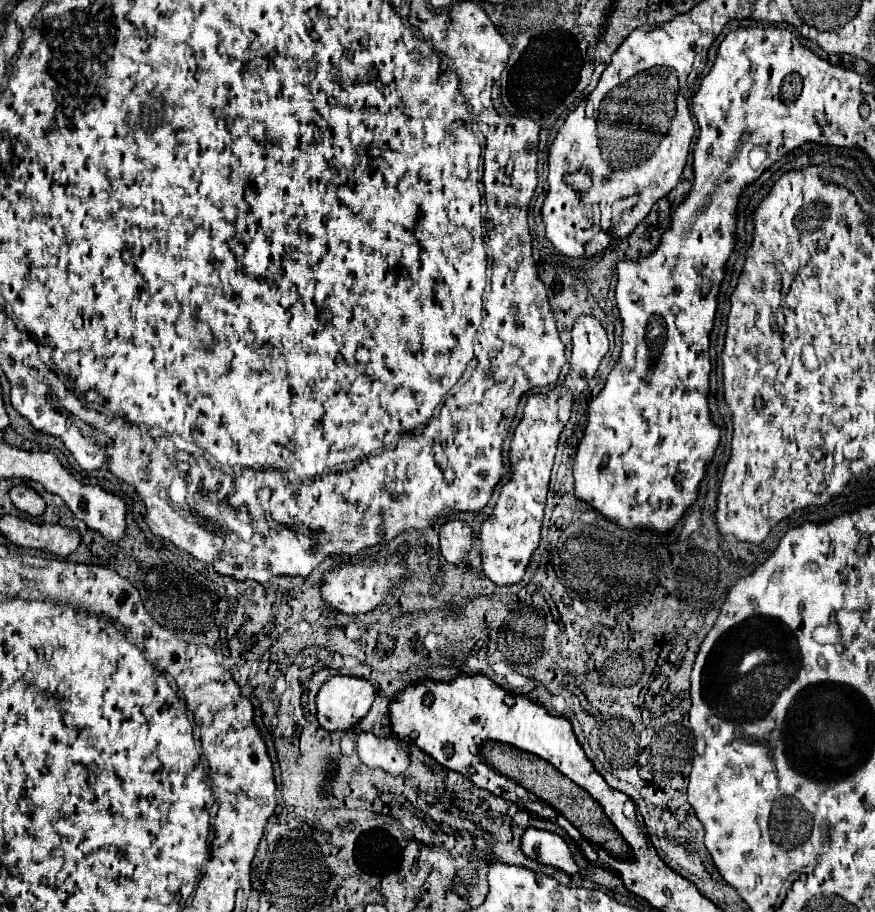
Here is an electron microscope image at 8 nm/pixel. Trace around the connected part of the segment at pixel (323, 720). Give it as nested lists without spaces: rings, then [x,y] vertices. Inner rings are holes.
[[[333,676],[317,694],[317,720],[329,732],[347,732],[369,712],[375,688],[365,678]]]

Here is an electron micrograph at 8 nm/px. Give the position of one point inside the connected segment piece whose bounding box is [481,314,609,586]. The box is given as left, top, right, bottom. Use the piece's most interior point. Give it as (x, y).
(508, 538)

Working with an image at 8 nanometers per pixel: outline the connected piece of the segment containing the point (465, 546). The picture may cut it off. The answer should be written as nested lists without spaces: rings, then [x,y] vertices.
[[[451,520],[443,524],[439,532],[439,540],[441,540],[441,552],[445,554],[445,560],[457,566],[471,552],[473,542],[475,542],[475,532],[467,522]]]

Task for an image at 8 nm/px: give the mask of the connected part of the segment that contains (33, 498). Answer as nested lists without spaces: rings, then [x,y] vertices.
[[[25,484],[13,486],[13,488],[9,490],[9,496],[11,496],[11,502],[13,502],[21,512],[25,512],[25,514],[29,514],[29,516],[39,516],[39,514],[43,514],[43,510],[45,510],[43,498],[41,498],[33,488],[29,488],[29,486],[25,486]]]

